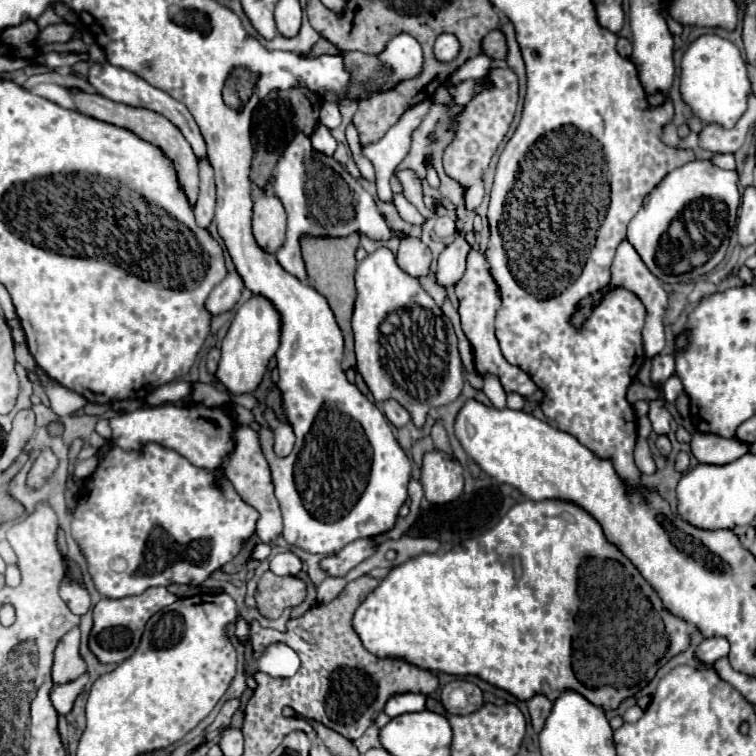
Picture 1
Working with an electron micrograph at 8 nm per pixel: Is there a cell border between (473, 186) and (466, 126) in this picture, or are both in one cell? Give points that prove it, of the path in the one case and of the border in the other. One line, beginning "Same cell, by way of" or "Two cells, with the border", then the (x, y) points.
Same cell, by way of (475, 184), (461, 173)

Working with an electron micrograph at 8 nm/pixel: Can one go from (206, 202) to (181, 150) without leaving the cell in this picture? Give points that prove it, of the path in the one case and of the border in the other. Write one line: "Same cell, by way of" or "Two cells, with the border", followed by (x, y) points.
Two cells, with the border (194, 206), (196, 205), (198, 199), (198, 192), (200, 187), (198, 160)

